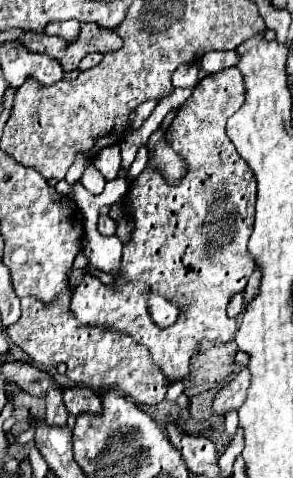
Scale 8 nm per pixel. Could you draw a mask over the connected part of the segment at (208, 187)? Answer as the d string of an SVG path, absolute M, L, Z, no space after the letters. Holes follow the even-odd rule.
M234 67L212 73L198 83L192 97L178 109L174 123L166 131L166 139L172 149L176 149L176 153L180 153L188 161L188 177L184 177L180 185L172 187L162 181L158 173L144 169L142 175L130 183L124 207L136 221L136 229L132 241L124 245L122 277L118 277L116 285L112 287L104 285L94 275L84 275L72 295L72 313L78 321L128 333L140 345L146 345L150 349L156 365L160 365L162 373L172 381L188 381L190 357L202 339L214 339L222 343L234 339L238 325L226 315L226 305L232 295L246 287L250 275L256 269L256 261L248 253L248 237L252 233L252 205L256 203L256 177L252 177L252 171L248 169L248 165L244 165L242 157L236 153L236 147L232 145L232 141L228 141L228 135L224 131L226 121L240 109L242 103L244 83L240 71L236 71ZM220 221L224 221L224 229L216 229ZM150 291L168 297L168 301L182 309L180 321L176 321L176 325L168 329L158 329L158 325L152 325L152 317L148 313Z

